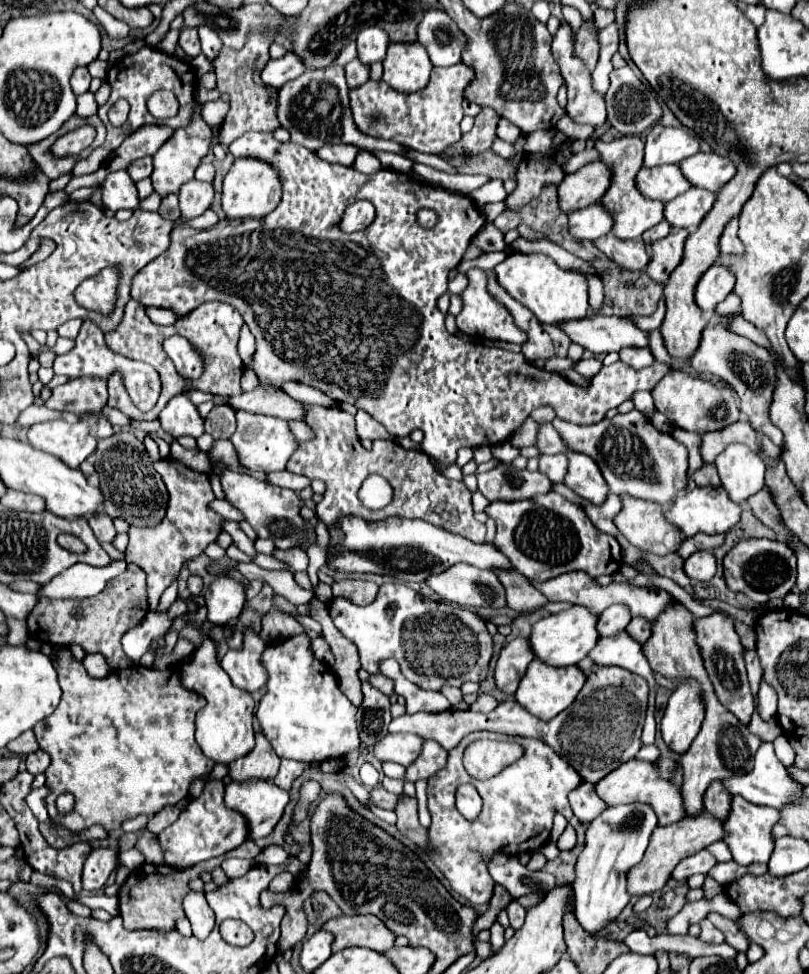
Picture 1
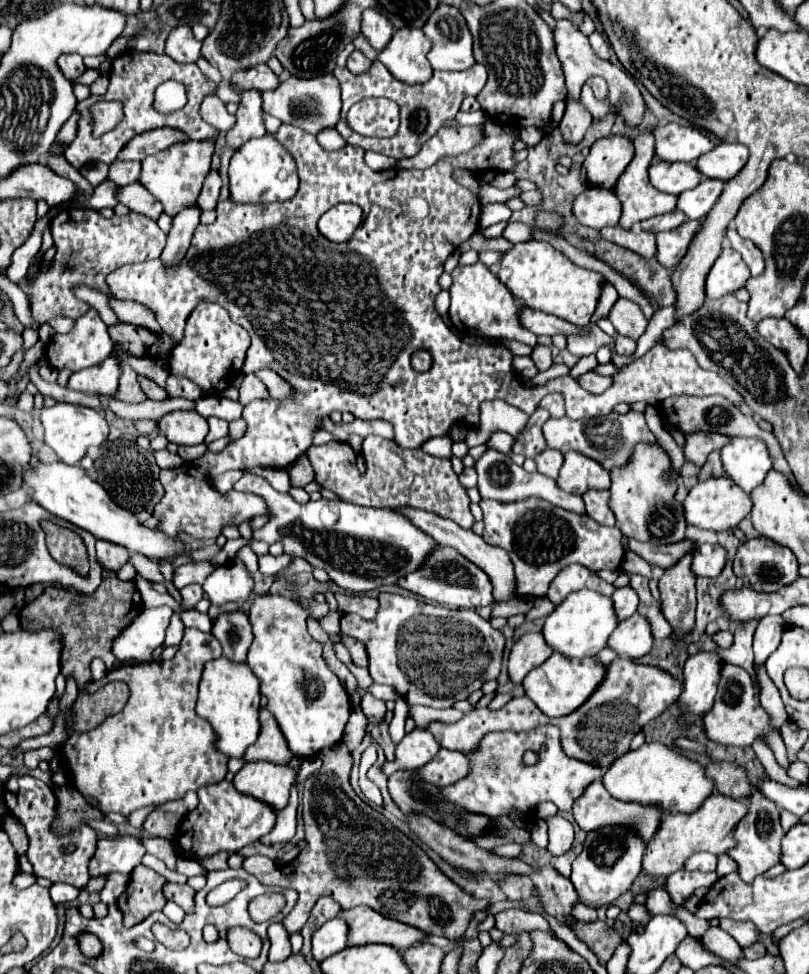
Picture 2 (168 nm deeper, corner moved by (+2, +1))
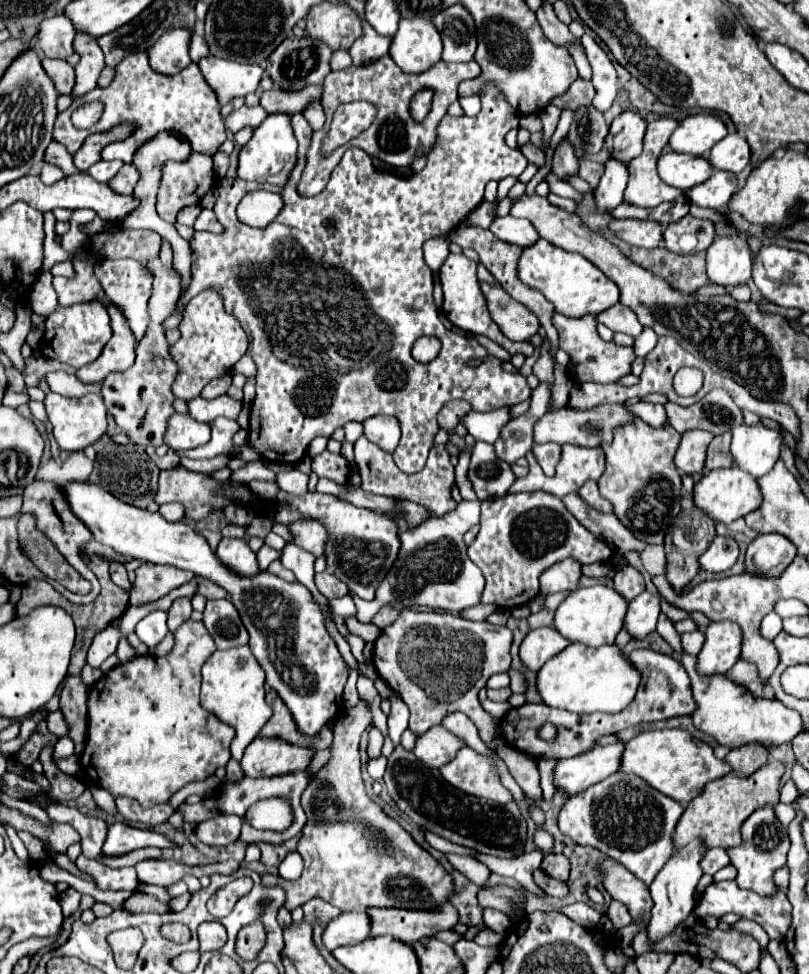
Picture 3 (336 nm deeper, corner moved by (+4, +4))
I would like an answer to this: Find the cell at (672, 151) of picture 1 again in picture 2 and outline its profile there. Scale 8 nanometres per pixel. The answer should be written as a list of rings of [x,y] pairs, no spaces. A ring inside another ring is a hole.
[[[665,124],[653,130],[657,140],[657,156],[665,162],[695,162],[699,156],[715,148],[711,134],[681,124]]]

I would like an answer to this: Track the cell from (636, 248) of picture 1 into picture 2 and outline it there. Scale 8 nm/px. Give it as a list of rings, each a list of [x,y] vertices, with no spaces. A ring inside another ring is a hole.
[[[609,226],[601,230],[601,236],[609,242],[615,242],[623,248],[629,248],[645,258],[655,256],[655,234],[645,230],[625,230],[621,226]]]

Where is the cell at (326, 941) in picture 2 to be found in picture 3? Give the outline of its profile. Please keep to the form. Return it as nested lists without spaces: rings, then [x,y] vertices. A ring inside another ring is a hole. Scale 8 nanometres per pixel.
[[[365,911],[341,913],[329,921],[323,931],[325,949],[333,951],[341,945],[357,945],[369,937],[369,917]]]

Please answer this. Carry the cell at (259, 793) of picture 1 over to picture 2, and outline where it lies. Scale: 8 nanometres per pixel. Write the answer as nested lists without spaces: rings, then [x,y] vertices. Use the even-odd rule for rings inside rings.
[[[245,762],[245,766],[235,774],[235,788],[243,794],[255,796],[275,810],[283,810],[289,800],[289,790],[297,780],[295,768],[279,766],[273,762]]]

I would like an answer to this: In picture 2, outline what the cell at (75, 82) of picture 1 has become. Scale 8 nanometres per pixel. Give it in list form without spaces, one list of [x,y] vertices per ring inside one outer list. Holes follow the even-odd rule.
[[[65,54],[65,56],[61,56],[61,58],[57,60],[57,64],[59,64],[59,68],[61,68],[61,72],[65,74],[67,80],[77,78],[77,76],[81,76],[81,74],[85,72],[83,58],[77,56],[77,54]]]

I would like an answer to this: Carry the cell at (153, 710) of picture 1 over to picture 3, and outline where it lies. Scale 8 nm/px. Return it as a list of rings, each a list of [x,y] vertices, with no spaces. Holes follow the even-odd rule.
[[[185,621],[177,631],[175,631],[175,647],[171,649],[169,655],[165,657],[153,657],[153,655],[143,655],[143,657],[135,657],[127,663],[119,663],[117,667],[113,667],[111,671],[107,671],[95,685],[91,685],[89,689],[89,699],[87,699],[87,743],[85,743],[85,749],[83,753],[79,755],[79,767],[81,771],[93,781],[97,783],[99,787],[103,787],[105,791],[109,791],[113,797],[129,797],[129,799],[135,799],[139,801],[139,805],[143,807],[153,807],[153,805],[159,805],[159,803],[167,803],[167,799],[179,791],[181,787],[185,787],[187,783],[193,783],[193,781],[203,781],[211,775],[215,775],[217,767],[225,767],[227,761],[231,759],[231,753],[229,753],[229,745],[235,737],[235,731],[219,721],[215,715],[211,715],[209,711],[203,711],[203,707],[199,705],[199,687],[201,687],[201,667],[203,663],[215,653],[215,643],[211,639],[211,635],[207,633],[205,625],[201,621]]]

